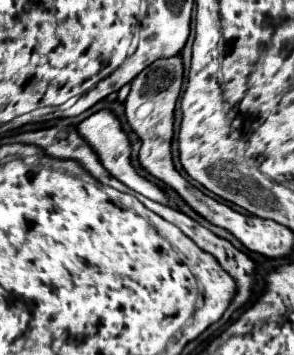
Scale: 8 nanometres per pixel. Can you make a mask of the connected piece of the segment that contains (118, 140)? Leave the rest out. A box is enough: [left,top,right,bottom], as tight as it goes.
[78,108,178,208]

